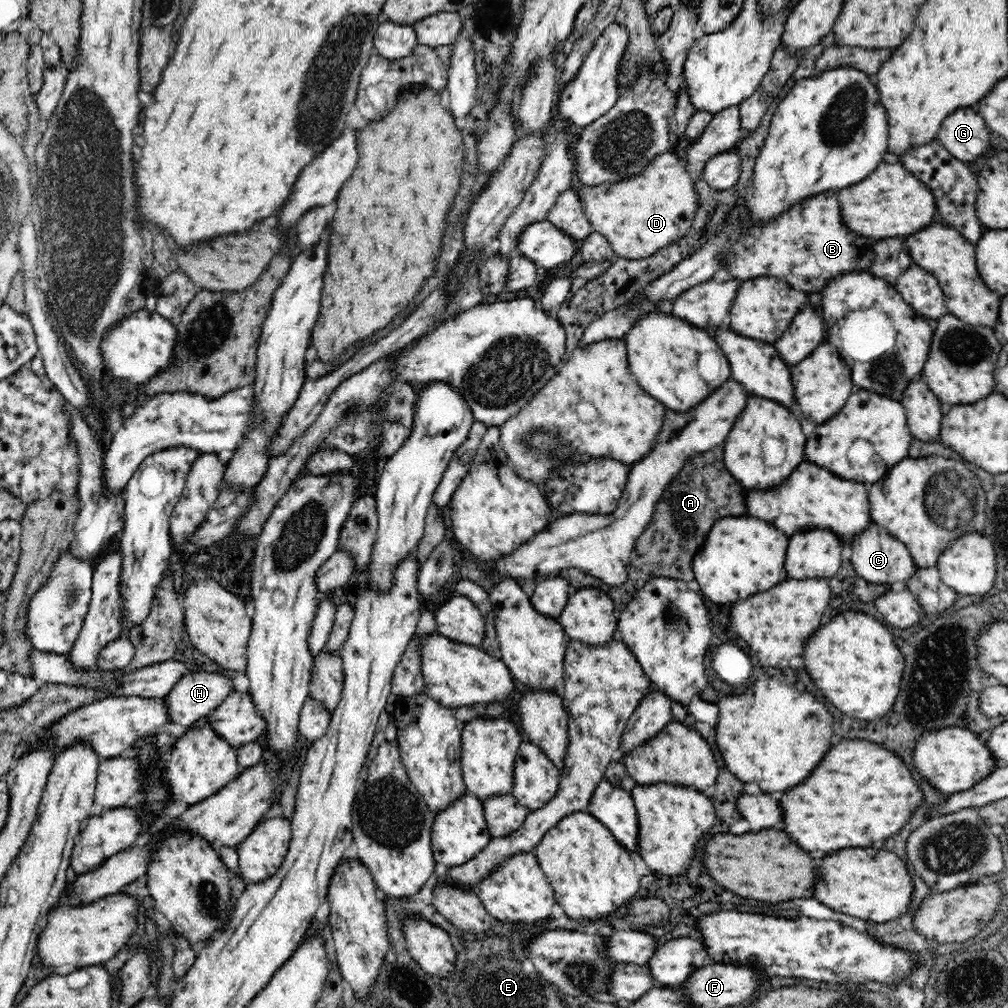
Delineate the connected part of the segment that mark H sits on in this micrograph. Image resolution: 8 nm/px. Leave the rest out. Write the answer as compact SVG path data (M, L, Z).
M190 672L182 676L164 698L170 722L190 728L218 709L234 690L227 676L216 672Z

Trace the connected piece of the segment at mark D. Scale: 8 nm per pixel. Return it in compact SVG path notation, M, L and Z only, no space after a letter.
M674 148L671 154L659 154L642 175L610 185L583 186L578 196L593 229L608 239L616 257L642 260L690 232L699 208L696 180L688 171Z

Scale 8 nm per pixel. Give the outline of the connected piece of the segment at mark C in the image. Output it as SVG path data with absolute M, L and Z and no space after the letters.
M874 522L866 530L862 530L850 544L852 549L850 562L855 571L868 582L890 584L892 587L903 587L906 580L912 578L914 572L919 568L914 563L914 557L910 555L908 547L894 538L885 528Z

